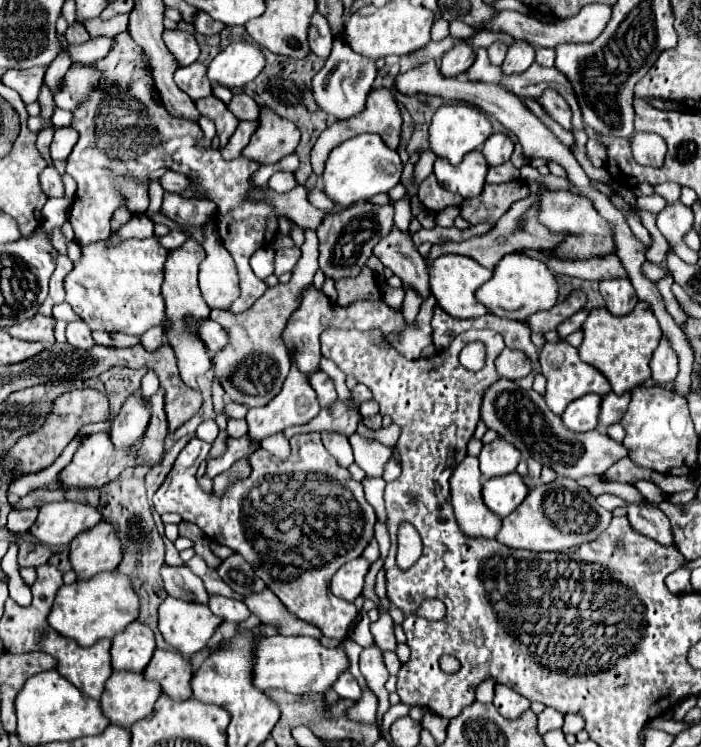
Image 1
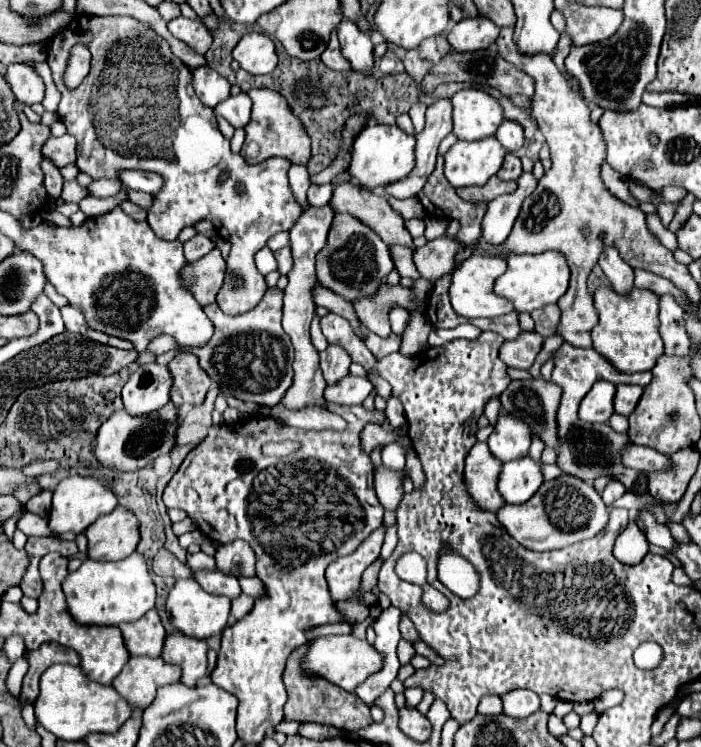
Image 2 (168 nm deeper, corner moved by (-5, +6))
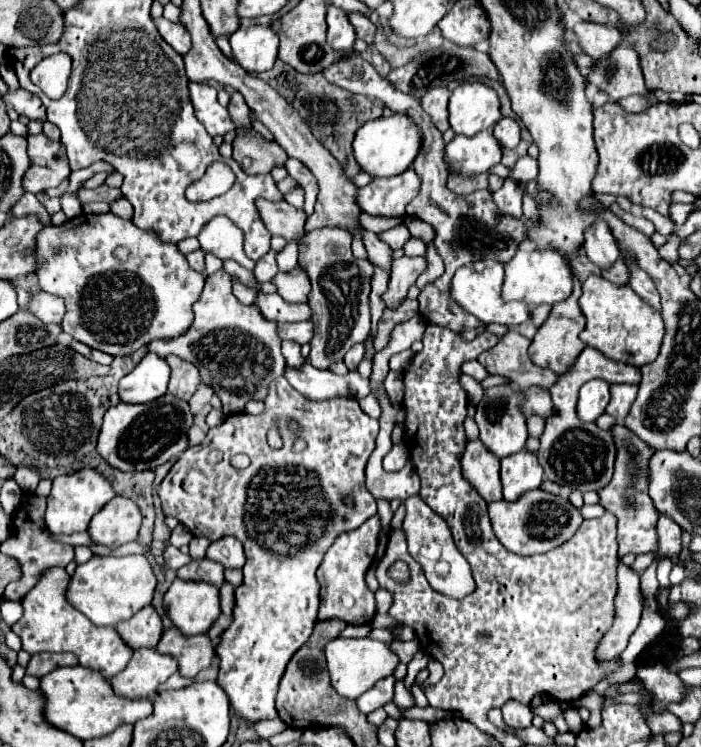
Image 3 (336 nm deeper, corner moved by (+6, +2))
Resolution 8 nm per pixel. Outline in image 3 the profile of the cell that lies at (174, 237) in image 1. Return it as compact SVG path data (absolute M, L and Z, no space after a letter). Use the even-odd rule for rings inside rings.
M195 250L195 252L187 254L187 262L189 262L189 266L191 266L193 270L197 270L197 272L203 272L203 268L205 268L203 258L205 258L205 252L203 252L203 250Z

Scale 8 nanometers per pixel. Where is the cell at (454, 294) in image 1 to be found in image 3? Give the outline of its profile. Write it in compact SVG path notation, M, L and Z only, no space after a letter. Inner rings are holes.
M495 262L491 266L485 268L485 272L475 272L471 266L463 266L461 270L457 270L457 274L451 280L451 298L453 302L457 302L463 310L467 310L469 314L477 316L481 322L491 324L491 322L499 322L499 324L507 324L507 326L515 326L521 324L529 318L529 306L525 306L525 302L503 302L501 300L501 282L503 282L503 264Z

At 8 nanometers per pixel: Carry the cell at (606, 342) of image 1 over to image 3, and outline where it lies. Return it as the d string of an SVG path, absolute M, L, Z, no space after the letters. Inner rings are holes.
M589 276L583 282L583 294L579 306L587 318L587 326L581 332L581 340L603 352L615 362L623 362L641 368L657 358L657 348L663 338L663 320L657 310L649 310L641 298L631 290L631 286L613 286L601 276Z

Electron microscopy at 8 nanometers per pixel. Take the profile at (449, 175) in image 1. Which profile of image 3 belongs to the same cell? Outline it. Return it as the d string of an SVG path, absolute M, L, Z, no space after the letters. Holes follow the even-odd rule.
M481 132L473 138L455 136L445 146L445 162L451 174L475 176L489 172L491 166L501 162L501 146L495 142L493 134Z

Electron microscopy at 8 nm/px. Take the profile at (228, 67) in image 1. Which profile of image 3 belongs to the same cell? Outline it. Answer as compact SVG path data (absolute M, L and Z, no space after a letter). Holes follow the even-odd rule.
M249 26L231 34L231 48L235 62L249 74L261 74L271 70L279 38L269 26Z

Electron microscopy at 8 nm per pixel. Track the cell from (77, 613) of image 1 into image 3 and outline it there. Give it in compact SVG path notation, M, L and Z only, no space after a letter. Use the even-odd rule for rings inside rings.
M93 556L89 562L77 566L65 596L67 602L95 626L115 626L151 604L155 584L155 574L145 556Z

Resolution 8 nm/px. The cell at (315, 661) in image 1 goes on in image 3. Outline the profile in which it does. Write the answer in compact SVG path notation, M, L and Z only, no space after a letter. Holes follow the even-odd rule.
M335 638L325 644L325 658L327 658L327 670L331 674L331 686L335 692L343 698L355 700L359 698L369 686L373 686L377 680L393 674L395 666L399 664L399 658L389 650L385 642L377 642L371 638Z

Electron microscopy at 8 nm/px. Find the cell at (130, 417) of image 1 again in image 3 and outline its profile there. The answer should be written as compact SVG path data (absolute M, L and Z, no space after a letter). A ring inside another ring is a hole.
M147 354L133 372L119 382L119 400L125 404L145 404L167 392L169 364L157 354Z

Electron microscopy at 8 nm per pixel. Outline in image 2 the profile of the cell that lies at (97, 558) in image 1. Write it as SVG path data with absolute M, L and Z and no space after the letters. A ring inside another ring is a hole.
M118 506L88 526L86 538L88 556L92 560L122 560L130 556L140 542L138 518L130 510Z

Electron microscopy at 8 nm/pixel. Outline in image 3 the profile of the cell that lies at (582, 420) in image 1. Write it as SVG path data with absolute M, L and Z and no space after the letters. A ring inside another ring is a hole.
M589 380L579 390L577 416L581 422L595 422L609 402L609 384L605 380Z

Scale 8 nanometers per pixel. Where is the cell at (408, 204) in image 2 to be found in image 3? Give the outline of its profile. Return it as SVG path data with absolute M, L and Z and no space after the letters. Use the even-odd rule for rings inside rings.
M367 212L361 214L361 226L365 230L369 230L369 232L375 232L375 234L381 234L383 230L393 228L393 226L399 226L403 222L405 222L405 216L389 218L389 216L373 216L373 214L367 214Z

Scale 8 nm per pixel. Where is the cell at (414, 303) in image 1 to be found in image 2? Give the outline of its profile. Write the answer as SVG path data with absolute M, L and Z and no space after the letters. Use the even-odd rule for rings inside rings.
M390 246L390 252L392 252L392 262L394 262L394 268L398 270L398 274L410 276L414 280L420 278L420 274L416 272L414 260L412 260L412 248L408 248L408 246Z

